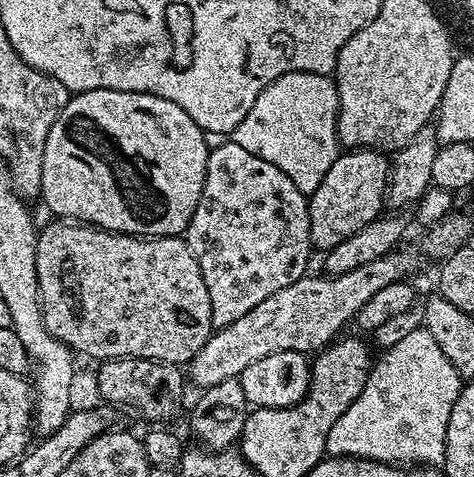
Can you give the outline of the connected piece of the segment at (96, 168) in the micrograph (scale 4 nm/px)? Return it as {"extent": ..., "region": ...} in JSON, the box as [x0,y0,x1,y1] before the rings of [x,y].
{"extent":[41,90,209,238],"region":[[[85,90],[68,97],[65,108],[57,120],[53,120],[53,128],[49,128],[49,136],[45,140],[45,156],[41,164],[41,202],[52,210],[59,220],[74,220],[80,224],[98,226],[101,230],[111,230],[115,234],[134,234],[144,238],[170,238],[184,233],[197,208],[197,200],[201,200],[201,188],[205,184],[207,171],[207,155],[209,153],[209,138],[173,100],[165,100],[152,94],[137,92],[121,92],[120,90]]]}

